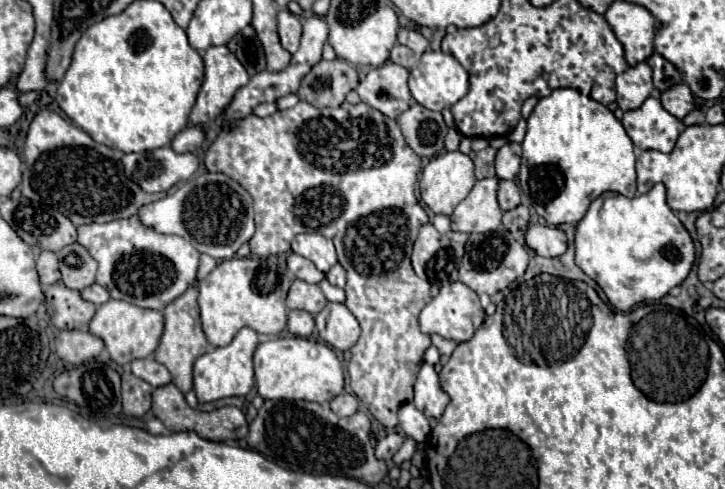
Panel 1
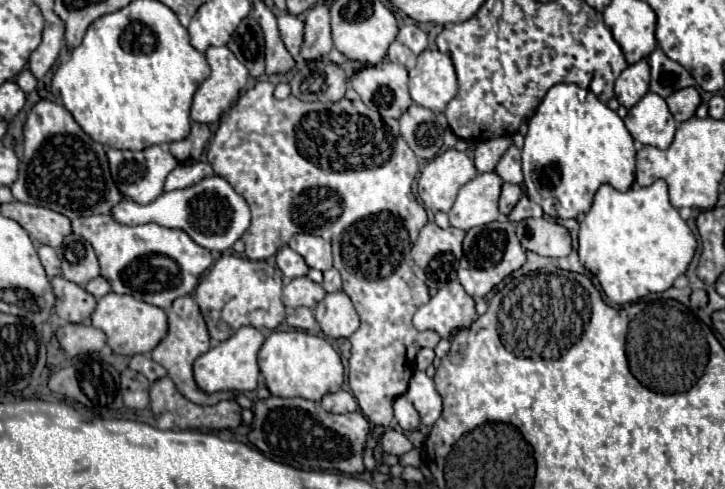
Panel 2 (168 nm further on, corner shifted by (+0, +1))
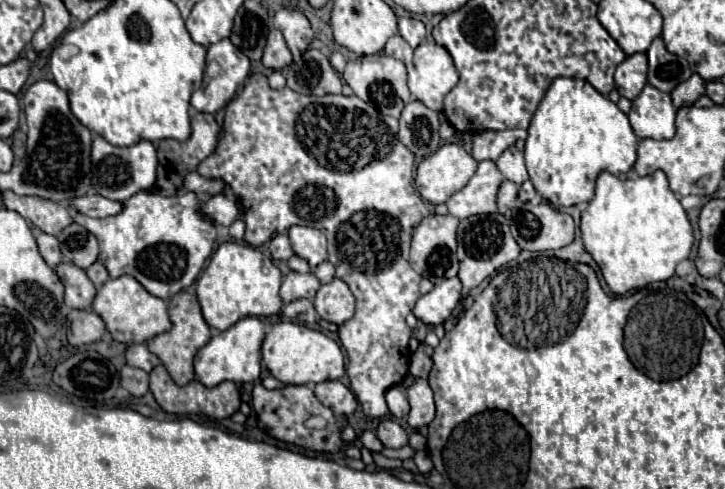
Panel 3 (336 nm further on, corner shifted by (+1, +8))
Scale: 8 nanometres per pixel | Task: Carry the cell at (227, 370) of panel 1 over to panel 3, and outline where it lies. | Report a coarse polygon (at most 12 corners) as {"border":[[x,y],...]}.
{"border":[[245,317],[195,355],[205,387],[261,373],[264,322]]}

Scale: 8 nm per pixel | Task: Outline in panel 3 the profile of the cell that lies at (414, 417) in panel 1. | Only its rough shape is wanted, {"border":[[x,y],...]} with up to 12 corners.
{"border":[[401,387],[387,391],[389,411],[401,419],[409,415],[409,401]]}

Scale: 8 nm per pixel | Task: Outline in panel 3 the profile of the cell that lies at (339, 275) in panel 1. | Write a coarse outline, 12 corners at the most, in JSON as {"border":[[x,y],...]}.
{"border":[[323,261],[315,275],[321,283],[335,279],[335,267]]}

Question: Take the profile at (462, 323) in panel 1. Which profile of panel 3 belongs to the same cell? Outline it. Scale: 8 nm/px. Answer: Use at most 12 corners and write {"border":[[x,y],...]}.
{"border":[[445,279],[425,293],[413,315],[443,325],[461,299],[461,281]]}

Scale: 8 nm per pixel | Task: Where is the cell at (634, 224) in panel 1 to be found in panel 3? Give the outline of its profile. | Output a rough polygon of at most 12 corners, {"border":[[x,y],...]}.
{"border":[[603,171],[581,213],[615,295],[667,281],[693,229],[663,171]]}

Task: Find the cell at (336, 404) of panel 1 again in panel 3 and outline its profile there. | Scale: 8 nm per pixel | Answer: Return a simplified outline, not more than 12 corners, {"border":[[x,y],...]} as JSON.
{"border":[[341,381],[315,385],[317,399],[339,415],[351,415],[357,399]]}

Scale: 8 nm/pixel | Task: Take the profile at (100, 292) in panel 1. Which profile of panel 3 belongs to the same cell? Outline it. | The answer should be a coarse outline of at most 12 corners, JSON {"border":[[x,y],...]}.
{"border":[[101,261],[87,269],[89,279],[99,289],[109,273]]}

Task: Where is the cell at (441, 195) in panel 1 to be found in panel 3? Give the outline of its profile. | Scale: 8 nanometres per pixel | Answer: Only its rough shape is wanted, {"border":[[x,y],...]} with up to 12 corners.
{"border":[[445,143],[419,163],[415,185],[439,205],[467,185],[477,161]]}

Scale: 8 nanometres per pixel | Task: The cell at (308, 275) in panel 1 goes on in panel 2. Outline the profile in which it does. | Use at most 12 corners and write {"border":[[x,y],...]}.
{"border":[[284,246],[276,254],[276,264],[286,278],[308,272],[300,254]]}

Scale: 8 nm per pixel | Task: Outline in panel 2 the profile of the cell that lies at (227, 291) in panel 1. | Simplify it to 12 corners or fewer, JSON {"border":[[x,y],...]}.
{"border":[[232,252],[194,298],[214,340],[286,318],[274,260]]}

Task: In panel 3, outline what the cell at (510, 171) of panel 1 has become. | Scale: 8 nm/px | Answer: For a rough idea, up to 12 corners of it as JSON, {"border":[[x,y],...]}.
{"border":[[505,149],[495,165],[517,185],[529,179],[523,151]]}

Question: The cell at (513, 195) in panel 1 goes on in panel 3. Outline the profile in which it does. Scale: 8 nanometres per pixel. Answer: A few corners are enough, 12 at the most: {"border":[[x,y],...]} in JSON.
{"border":[[501,183],[497,205],[505,213],[517,201],[519,185]]}

